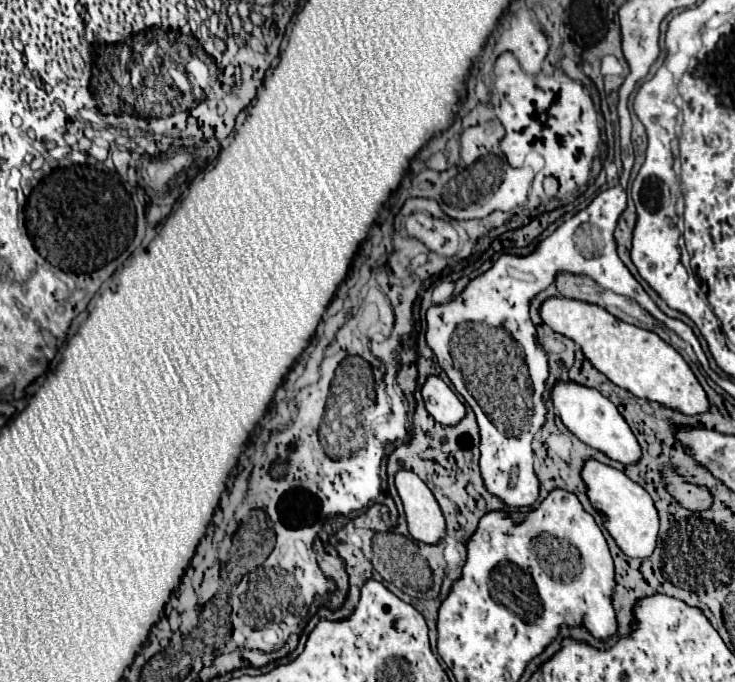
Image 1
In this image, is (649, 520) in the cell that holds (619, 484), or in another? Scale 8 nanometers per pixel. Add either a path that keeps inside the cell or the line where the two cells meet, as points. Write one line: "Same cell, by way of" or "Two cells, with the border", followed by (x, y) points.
Same cell, by way of (628, 508)

